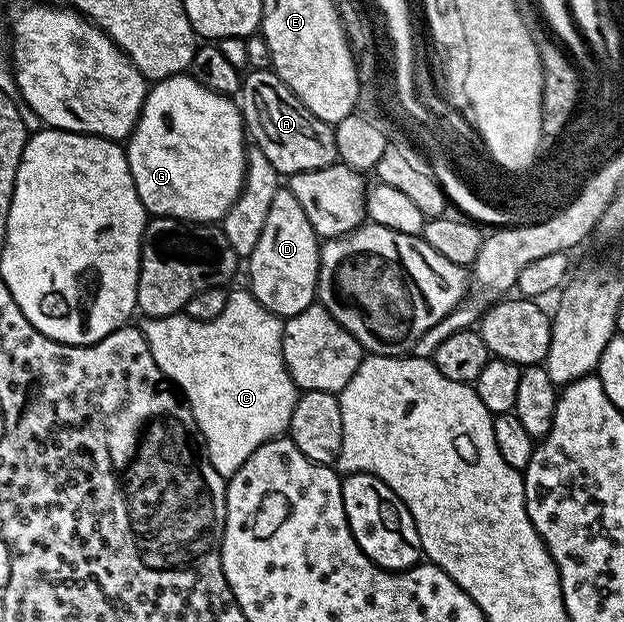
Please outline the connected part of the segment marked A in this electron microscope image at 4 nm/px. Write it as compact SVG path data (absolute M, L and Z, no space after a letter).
M248 69L242 75L237 105L243 115L243 125L248 139L277 168L280 176L304 174L317 168L336 165L339 153L335 131L321 121L281 81L274 70Z

